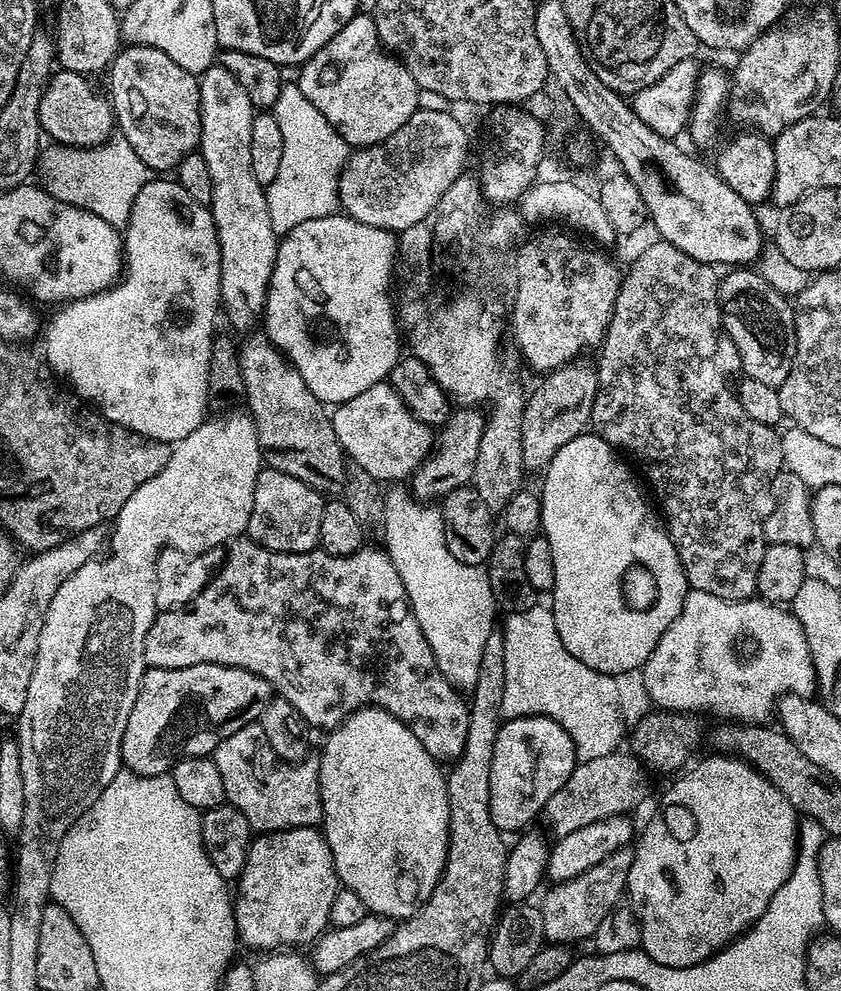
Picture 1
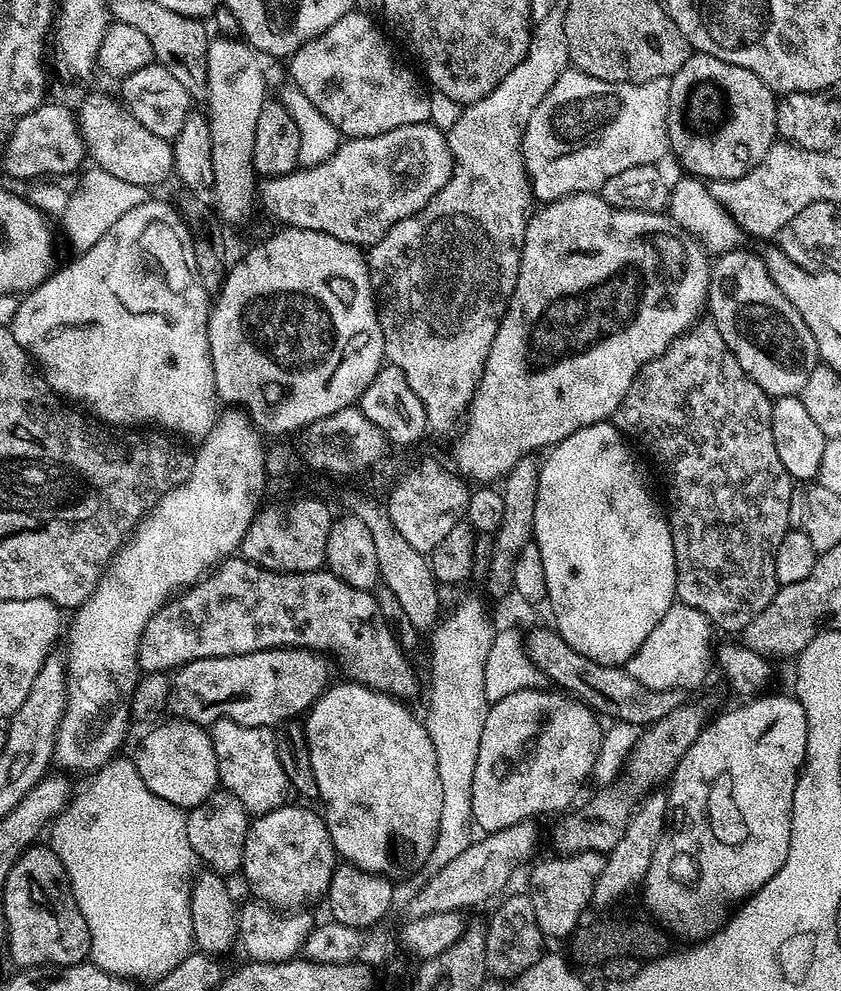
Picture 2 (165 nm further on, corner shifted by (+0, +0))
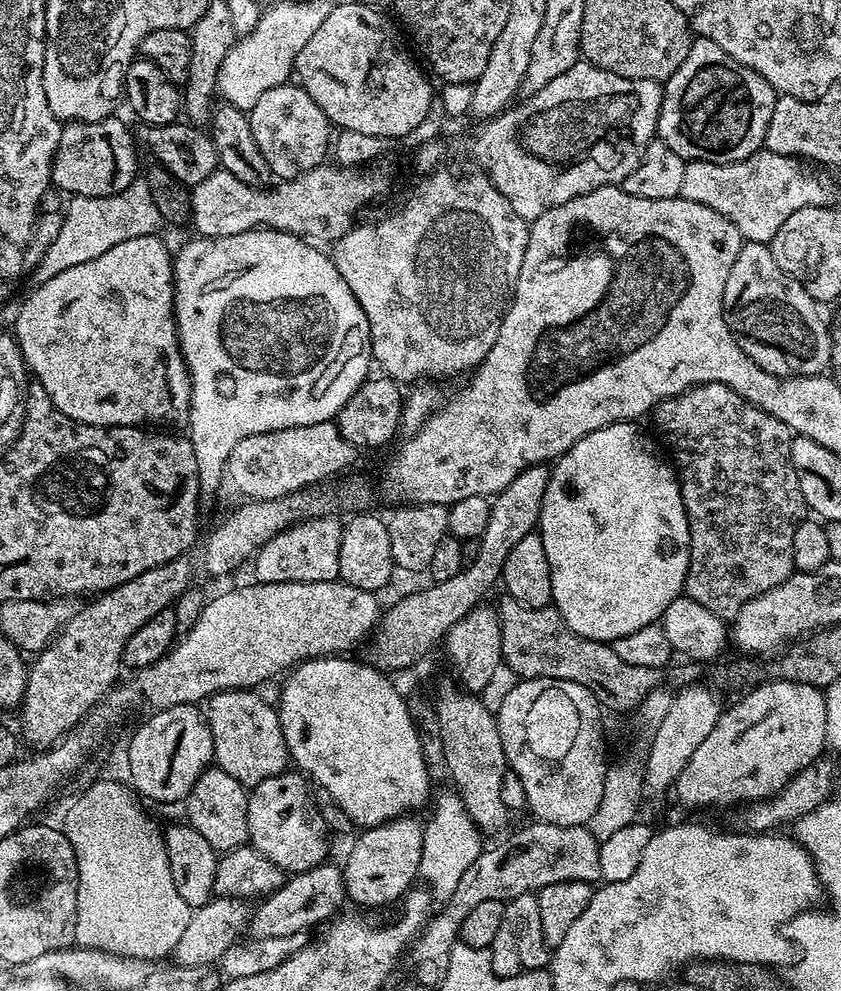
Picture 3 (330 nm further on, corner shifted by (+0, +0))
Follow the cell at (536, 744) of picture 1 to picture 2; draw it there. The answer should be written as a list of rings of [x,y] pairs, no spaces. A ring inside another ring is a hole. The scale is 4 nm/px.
[[[546,688],[518,690],[488,709],[472,798],[472,818],[481,833],[506,830],[523,820],[571,809],[584,779],[592,776],[602,735],[597,713],[571,694],[547,692]]]

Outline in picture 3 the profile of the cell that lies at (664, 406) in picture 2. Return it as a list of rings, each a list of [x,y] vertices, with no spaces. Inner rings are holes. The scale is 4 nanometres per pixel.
[[[700,384],[697,388],[689,388],[687,392],[678,394],[669,400],[663,400],[654,409],[656,416],[656,428],[664,435],[664,440],[668,443],[667,451],[672,451],[671,459],[678,473],[680,481],[680,493],[684,499],[684,509],[688,515],[688,525],[690,526],[690,562],[688,563],[688,573],[684,579],[684,592],[698,606],[706,606],[714,614],[718,614],[726,622],[731,621],[750,602],[750,598],[758,598],[766,594],[766,590],[774,590],[786,578],[790,578],[794,571],[794,530],[806,519],[806,505],[802,498],[802,486],[798,482],[798,474],[794,470],[794,462],[790,458],[790,446],[792,445],[793,432],[778,418],[774,418],[766,410],[762,410],[758,405],[751,404],[746,398],[742,398],[725,384]]]

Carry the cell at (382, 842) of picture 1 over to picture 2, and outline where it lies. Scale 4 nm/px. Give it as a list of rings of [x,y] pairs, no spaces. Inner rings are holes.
[[[347,683],[329,687],[308,709],[303,721],[310,766],[314,766],[320,791],[319,803],[324,804],[322,815],[337,857],[355,868],[389,878],[395,877],[400,864],[404,868],[423,869],[438,838],[442,813],[442,787],[434,745],[425,725],[412,717],[407,703],[386,692]]]

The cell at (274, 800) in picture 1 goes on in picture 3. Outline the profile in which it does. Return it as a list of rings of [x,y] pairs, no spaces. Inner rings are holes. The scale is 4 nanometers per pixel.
[[[231,688],[215,692],[206,701],[215,767],[226,770],[230,778],[238,778],[238,782],[249,790],[258,786],[258,782],[266,782],[266,778],[282,774],[290,764],[279,711],[273,705],[271,708],[258,693],[256,690]]]

